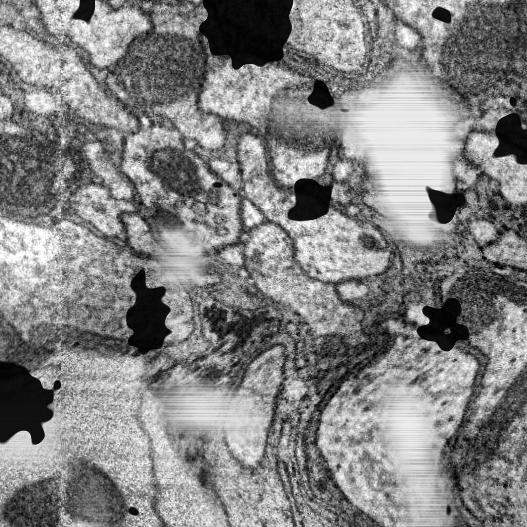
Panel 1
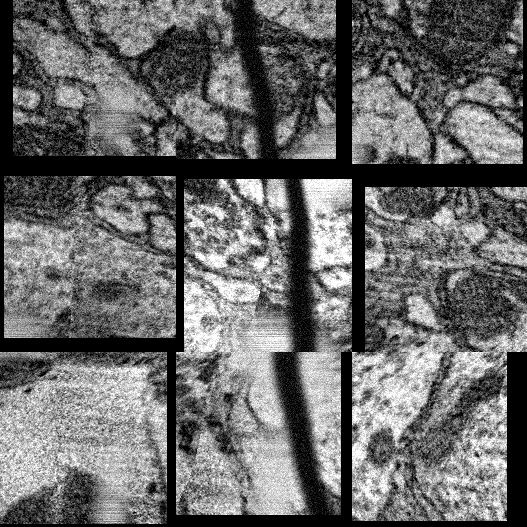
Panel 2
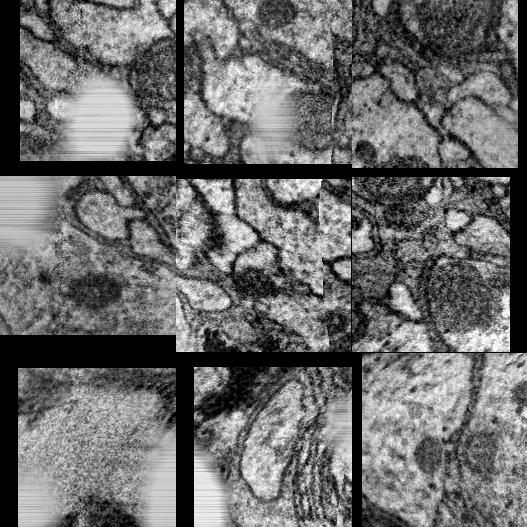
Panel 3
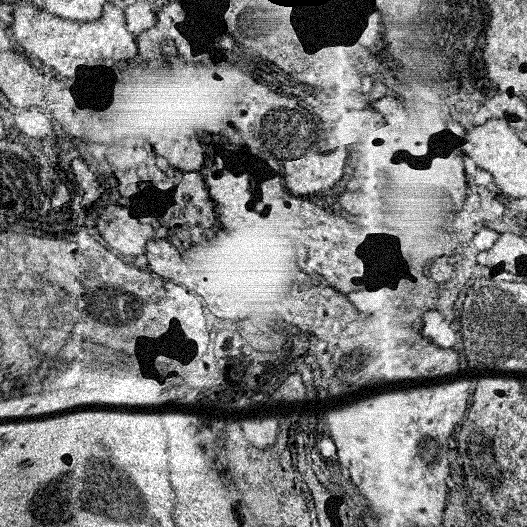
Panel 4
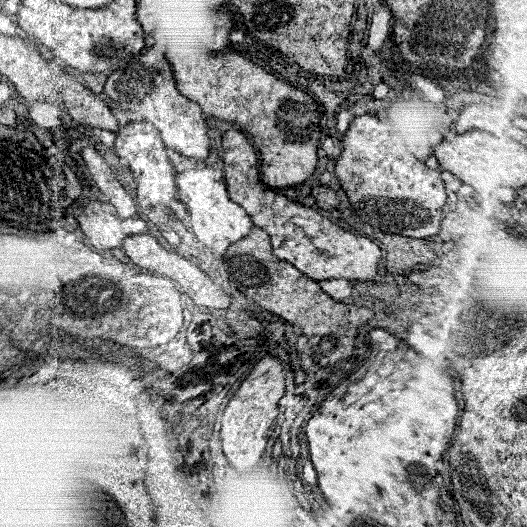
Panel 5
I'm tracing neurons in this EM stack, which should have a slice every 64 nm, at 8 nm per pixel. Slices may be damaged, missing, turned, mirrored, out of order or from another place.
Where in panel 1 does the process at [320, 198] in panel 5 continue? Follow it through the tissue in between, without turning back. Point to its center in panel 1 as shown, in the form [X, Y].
[340, 193]

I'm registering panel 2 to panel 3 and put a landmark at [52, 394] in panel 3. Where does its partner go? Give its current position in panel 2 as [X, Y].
[29, 370]

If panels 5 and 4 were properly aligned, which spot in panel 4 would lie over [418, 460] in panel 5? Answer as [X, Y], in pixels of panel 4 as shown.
[427, 439]

